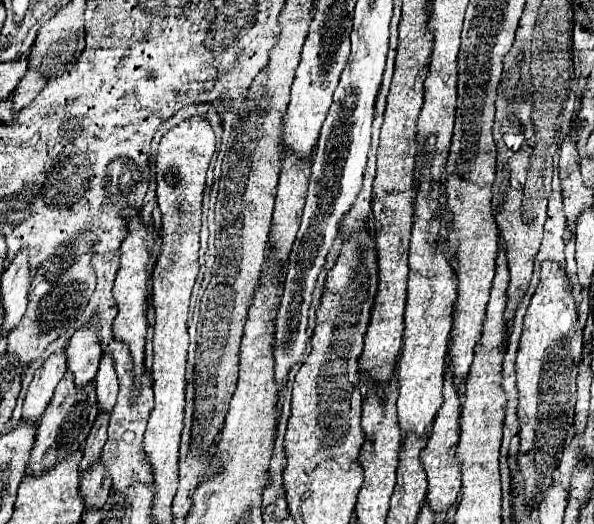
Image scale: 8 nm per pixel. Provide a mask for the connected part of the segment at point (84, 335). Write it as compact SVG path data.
M94 327L78 329L66 347L66 369L72 373L76 389L82 389L94 379L100 359L102 349L98 347Z

